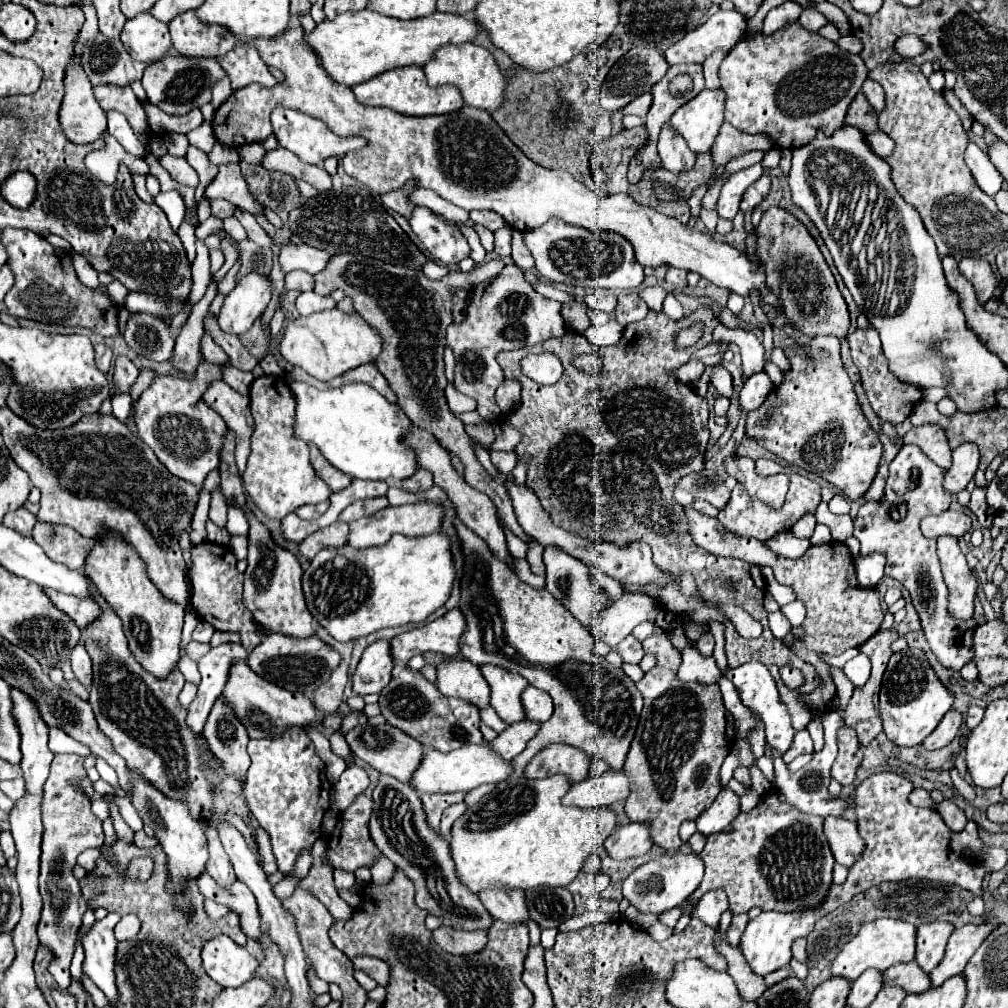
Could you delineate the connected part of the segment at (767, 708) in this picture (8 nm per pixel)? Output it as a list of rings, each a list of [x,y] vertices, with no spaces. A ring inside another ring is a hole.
[[[752,661],[752,663],[744,663],[740,667],[726,667],[724,675],[734,683],[734,687],[738,689],[740,693],[740,699],[744,705],[752,707],[754,711],[758,711],[762,715],[762,721],[766,725],[766,741],[778,751],[778,753],[786,753],[792,745],[792,739],[794,739],[794,727],[790,723],[790,715],[784,707],[784,703],[780,701],[778,697],[778,689],[776,689],[776,683],[768,671],[766,665],[758,663],[758,661]]]

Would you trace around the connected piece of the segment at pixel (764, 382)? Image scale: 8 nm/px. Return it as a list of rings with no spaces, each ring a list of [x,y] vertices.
[[[760,371],[760,373],[754,373],[752,377],[746,379],[744,383],[744,389],[740,393],[740,405],[742,409],[746,411],[756,411],[764,399],[768,397],[768,393],[774,389],[770,377],[766,375],[766,371]]]

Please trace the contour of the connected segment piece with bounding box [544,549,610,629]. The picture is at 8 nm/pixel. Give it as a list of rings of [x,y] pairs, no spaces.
[[[544,549],[544,563],[546,563],[546,591],[558,603],[562,603],[582,623],[584,629],[590,629],[590,619],[606,609],[606,603],[610,603],[610,595],[592,583],[592,575],[582,561],[570,557],[568,553],[562,553],[562,549]]]

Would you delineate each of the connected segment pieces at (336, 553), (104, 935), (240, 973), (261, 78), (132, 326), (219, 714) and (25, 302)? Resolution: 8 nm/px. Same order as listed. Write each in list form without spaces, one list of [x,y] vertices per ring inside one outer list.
[[[438,531],[424,537],[394,535],[382,547],[366,547],[366,549],[354,549],[350,545],[326,547],[312,559],[310,567],[304,571],[302,587],[312,617],[334,639],[354,641],[384,627],[424,621],[430,613],[434,613],[438,607],[442,607],[448,601],[450,591],[454,587],[454,579],[456,579],[456,567],[450,553],[450,537]]]
[[[108,913],[106,919],[96,921],[94,927],[82,939],[84,945],[84,973],[104,991],[106,999],[112,1007],[118,1005],[118,987],[116,987],[116,947],[118,941],[114,937],[114,925],[120,921],[118,913]]]
[[[228,935],[212,937],[202,949],[204,971],[222,987],[240,987],[254,979],[258,959],[244,947],[236,945]]]
[[[238,43],[230,53],[222,57],[220,63],[228,71],[234,91],[250,83],[260,83],[264,87],[276,85],[274,75],[268,71],[252,43]]]
[[[132,313],[126,323],[124,339],[132,351],[152,361],[168,361],[174,349],[170,325],[162,317]]]
[[[218,697],[214,703],[204,725],[204,737],[214,755],[224,761],[226,771],[244,779],[250,767],[250,757],[246,753],[248,733],[224,697]]]
[[[6,229],[2,243],[8,249],[8,265],[16,277],[14,287],[4,297],[10,315],[50,325],[86,327],[102,337],[118,335],[118,307],[110,301],[104,285],[88,289],[78,281],[70,253],[52,247],[44,237],[26,229]]]

